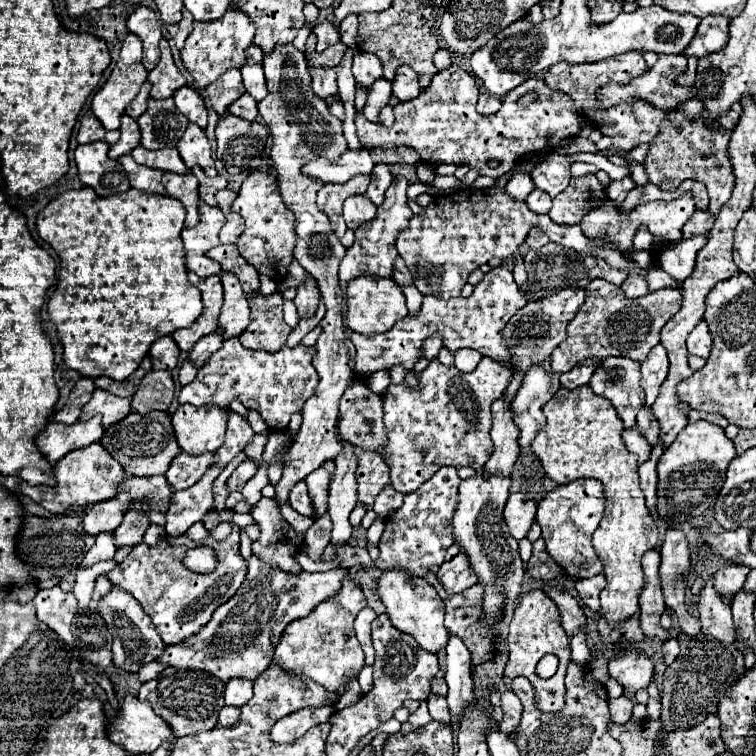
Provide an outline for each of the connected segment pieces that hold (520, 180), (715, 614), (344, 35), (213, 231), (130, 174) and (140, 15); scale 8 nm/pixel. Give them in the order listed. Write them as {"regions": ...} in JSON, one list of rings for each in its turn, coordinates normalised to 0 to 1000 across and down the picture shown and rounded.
{"regions":[[[[694,228],[681,230],[681,233],[673,238],[673,243],[668,246],[671,257],[673,257],[676,262],[681,262],[681,265],[694,265],[697,257],[700,257],[705,249],[708,249],[708,243],[705,243],[702,233],[694,230]]],[[[943,762],[933,767],[933,775],[925,786],[925,820],[930,825],[930,836],[948,844],[956,852],[967,852],[975,847],[975,836],[967,817],[967,802],[951,788],[943,778]]],[[[464,19],[464,21],[451,26],[448,45],[451,45],[451,56],[454,58],[470,63],[470,50],[472,50],[472,21],[470,19]]],[[[271,267],[263,270],[263,296],[258,302],[242,302],[239,315],[245,323],[247,354],[261,365],[290,362],[292,354],[284,344],[276,344],[271,333],[290,325],[290,304],[298,296],[298,286],[290,275],[279,275]]],[[[173,204],[160,206],[157,214],[163,217],[163,222],[168,228],[168,235],[171,235],[171,243],[176,249],[192,251],[197,257],[218,257],[218,246],[213,243],[213,230],[216,228],[210,228],[205,222],[194,222],[194,220],[181,217]]],[[[181,11],[171,26],[168,26],[171,42],[181,45],[189,56],[189,87],[192,93],[202,93],[210,85],[210,53],[213,53],[213,37],[208,32],[208,21],[200,11]]]]}

